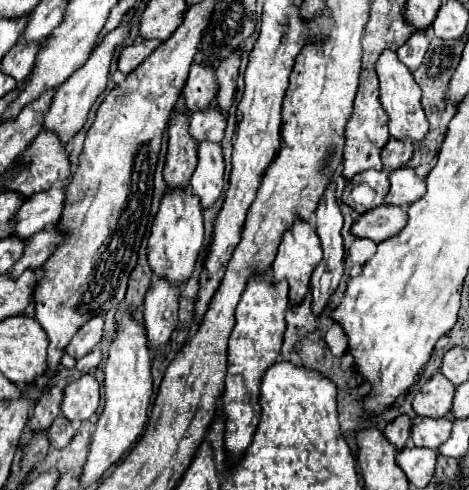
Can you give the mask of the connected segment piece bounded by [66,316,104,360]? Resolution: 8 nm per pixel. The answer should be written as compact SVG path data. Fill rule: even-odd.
M100 316L92 318L90 322L86 322L72 338L72 342L66 346L66 354L70 354L72 358L82 358L88 352L92 352L96 348L96 344L102 340L102 326L104 320Z

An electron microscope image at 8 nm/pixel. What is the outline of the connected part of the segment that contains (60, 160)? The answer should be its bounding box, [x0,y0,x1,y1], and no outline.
[4,130,72,198]

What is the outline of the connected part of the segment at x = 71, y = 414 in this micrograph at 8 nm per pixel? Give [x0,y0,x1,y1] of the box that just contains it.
[60,374,100,422]

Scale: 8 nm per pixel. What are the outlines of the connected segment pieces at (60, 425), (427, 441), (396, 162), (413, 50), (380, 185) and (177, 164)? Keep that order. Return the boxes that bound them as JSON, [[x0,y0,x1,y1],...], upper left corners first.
[[48,416,74,448],[412,418,452,450],[382,138,414,170],[396,32,428,72],[342,170,388,214],[164,112,198,188]]

